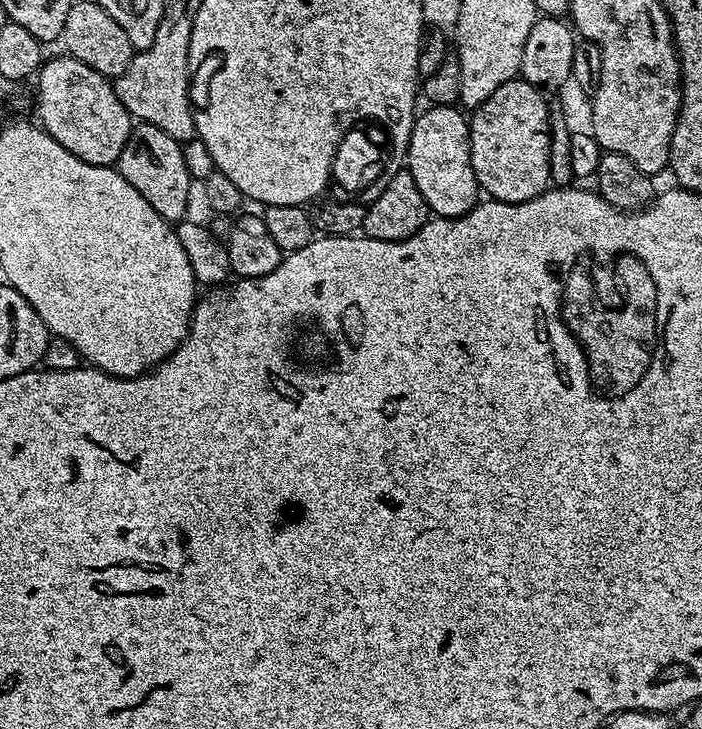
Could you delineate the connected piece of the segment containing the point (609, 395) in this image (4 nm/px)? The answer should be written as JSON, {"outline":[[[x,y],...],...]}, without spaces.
{"outline":[[[568,260],[568,268],[556,268],[556,320],[561,320],[560,328],[568,332],[572,344],[576,344],[576,352],[580,352],[580,360],[584,360],[588,396],[592,396],[592,400],[608,400],[608,404],[616,404],[616,400],[632,396],[632,392],[644,384],[644,376],[652,372],[650,364],[656,364],[656,352],[660,352],[660,336],[664,336],[664,332],[660,332],[660,284],[656,284],[656,276],[652,276],[648,260]]]}

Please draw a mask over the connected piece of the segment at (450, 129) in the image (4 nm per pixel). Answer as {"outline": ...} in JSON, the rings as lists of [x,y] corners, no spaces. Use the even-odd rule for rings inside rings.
{"outline":[[[446,104],[425,109],[425,112],[423,109],[417,115],[412,127],[406,171],[414,178],[414,182],[418,182],[418,190],[422,190],[422,198],[428,204],[429,213],[436,216],[461,216],[477,204],[482,192],[470,158],[469,117],[459,107]]]}

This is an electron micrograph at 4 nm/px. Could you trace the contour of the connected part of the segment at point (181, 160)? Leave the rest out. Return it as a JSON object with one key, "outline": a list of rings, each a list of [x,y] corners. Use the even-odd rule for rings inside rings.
{"outline":[[[133,123],[130,138],[126,138],[126,146],[122,146],[122,154],[116,159],[115,169],[162,218],[169,222],[179,222],[189,215],[188,199],[192,196],[194,181],[186,170],[186,158],[181,141],[170,138],[166,130],[158,130],[158,126]]]}

